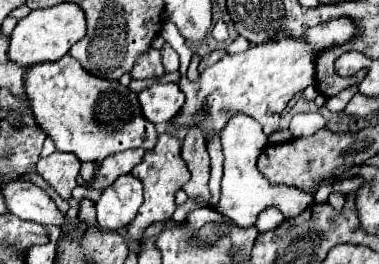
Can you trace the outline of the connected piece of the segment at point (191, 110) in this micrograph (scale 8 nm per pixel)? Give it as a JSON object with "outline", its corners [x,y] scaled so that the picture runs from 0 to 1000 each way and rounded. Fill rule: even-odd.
{"outline":[[[918,61],[876,68],[865,83],[850,83],[828,106],[813,106],[802,136],[792,144],[744,144],[728,159],[702,159],[702,167],[675,167],[660,174],[649,197],[633,205],[602,205],[586,227],[575,227],[565,250],[544,258],[517,311],[501,311],[493,295],[493,223],[499,223],[501,182],[485,140],[470,121],[470,106],[438,76],[422,136],[470,197],[475,223],[475,341],[491,364],[491,394],[480,409],[475,470],[528,470],[538,492],[538,515],[554,492],[580,500],[586,477],[596,470],[596,447],[607,424],[644,424],[681,455],[697,485],[697,508],[712,523],[718,508],[734,500],[739,477],[739,424],[749,402],[776,371],[781,348],[797,348],[807,326],[828,318],[834,303],[834,220],[876,182],[876,174],[902,174],[939,144],[950,106],[939,83]],[[528,409],[549,409],[559,447],[549,470],[538,470],[517,424]]]}

